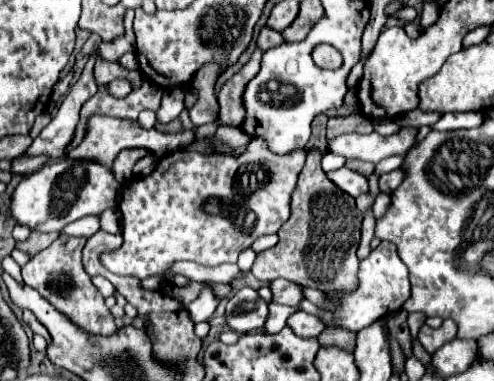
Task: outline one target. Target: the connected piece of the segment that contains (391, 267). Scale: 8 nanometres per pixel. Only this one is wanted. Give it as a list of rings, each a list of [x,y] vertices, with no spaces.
[[[384,240],[384,242],[380,242],[378,248],[372,250],[372,254],[366,260],[360,262],[360,286],[356,290],[356,300],[352,300],[352,292],[350,294],[330,294],[330,296],[342,300],[342,306],[338,310],[334,310],[338,314],[338,320],[330,322],[330,326],[336,324],[336,326],[358,332],[364,326],[378,320],[380,316],[388,316],[388,314],[398,312],[402,308],[402,304],[410,296],[408,268],[400,260],[396,246],[392,242]]]

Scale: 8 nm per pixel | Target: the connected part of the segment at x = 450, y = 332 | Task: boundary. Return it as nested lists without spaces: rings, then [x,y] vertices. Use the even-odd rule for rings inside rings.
[[[444,320],[444,324],[440,328],[430,328],[428,324],[422,324],[420,326],[420,332],[418,332],[418,340],[422,342],[422,346],[426,348],[428,354],[436,352],[440,346],[444,346],[446,342],[454,340],[456,336],[456,324],[454,320]]]

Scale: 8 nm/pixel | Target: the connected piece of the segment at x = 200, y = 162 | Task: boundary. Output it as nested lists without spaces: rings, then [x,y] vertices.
[[[252,140],[242,154],[214,152],[210,156],[178,150],[158,160],[154,172],[146,178],[134,178],[122,188],[118,210],[122,216],[122,246],[100,254],[102,266],[118,276],[136,276],[140,280],[150,276],[166,278],[174,262],[192,260],[202,266],[220,266],[224,262],[236,264],[240,252],[266,234],[276,234],[290,216],[290,194],[296,188],[298,174],[304,166],[306,150],[296,148],[284,156],[274,154],[264,140]]]

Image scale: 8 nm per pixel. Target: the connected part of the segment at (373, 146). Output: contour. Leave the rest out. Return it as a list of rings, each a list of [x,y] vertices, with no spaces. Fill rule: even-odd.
[[[400,128],[396,134],[380,136],[372,134],[342,134],[336,140],[328,142],[328,150],[342,154],[344,158],[360,158],[372,164],[378,164],[390,156],[406,154],[416,142],[416,128]]]

